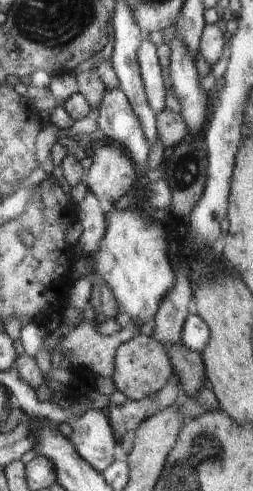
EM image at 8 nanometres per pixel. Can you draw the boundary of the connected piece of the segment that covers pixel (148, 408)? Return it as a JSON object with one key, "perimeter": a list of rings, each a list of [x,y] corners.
{"perimeter":[[[176,374],[168,381],[168,384],[158,390],[154,396],[148,398],[130,400],[120,391],[115,391],[109,397],[106,413],[111,424],[116,444],[122,442],[123,436],[132,430],[136,430],[144,420],[158,414],[167,406],[178,402],[182,395],[180,383]]]}

